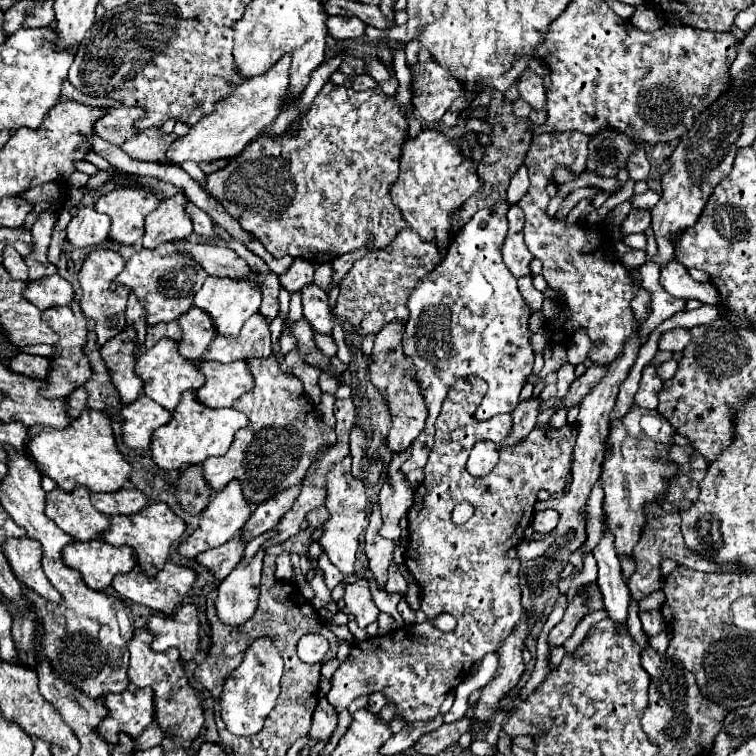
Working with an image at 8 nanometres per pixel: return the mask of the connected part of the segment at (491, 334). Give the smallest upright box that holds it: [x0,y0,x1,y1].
[401,202,531,474]

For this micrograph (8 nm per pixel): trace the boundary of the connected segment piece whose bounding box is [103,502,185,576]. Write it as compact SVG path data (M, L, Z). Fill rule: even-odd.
M159 502L159 504L149 504L147 508L131 516L113 516L111 528L107 530L107 534L103 534L103 540L109 542L111 546L127 544L135 548L141 570L147 576L155 576L161 570L161 566L169 560L171 546L181 538L183 532L185 532L185 522L165 502Z

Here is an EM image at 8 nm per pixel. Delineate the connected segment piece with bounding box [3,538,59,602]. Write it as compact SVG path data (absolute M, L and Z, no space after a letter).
M9 538L3 544L5 556L15 576L31 590L41 594L49 602L59 602L59 592L47 582L41 566L41 546L31 538Z

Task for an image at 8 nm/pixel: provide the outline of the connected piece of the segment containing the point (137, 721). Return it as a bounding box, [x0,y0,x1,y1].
[97,686,155,746]

